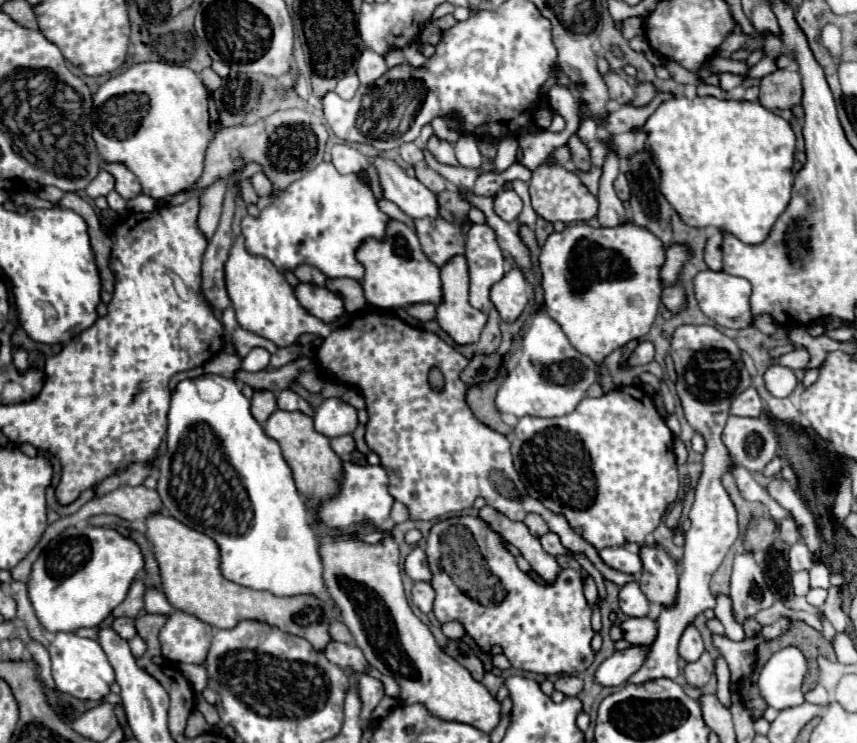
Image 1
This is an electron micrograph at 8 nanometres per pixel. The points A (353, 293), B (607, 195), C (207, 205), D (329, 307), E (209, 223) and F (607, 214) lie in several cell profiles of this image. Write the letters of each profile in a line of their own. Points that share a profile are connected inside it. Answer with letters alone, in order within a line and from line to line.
A
B F
C E
D

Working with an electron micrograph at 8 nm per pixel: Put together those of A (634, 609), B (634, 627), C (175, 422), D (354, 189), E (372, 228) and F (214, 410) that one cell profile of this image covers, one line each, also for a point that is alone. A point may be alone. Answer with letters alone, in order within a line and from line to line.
A
B
C F
D E

